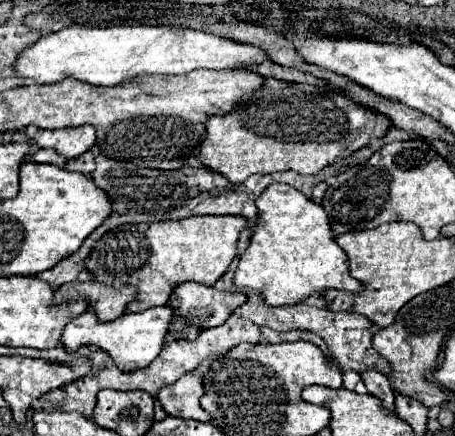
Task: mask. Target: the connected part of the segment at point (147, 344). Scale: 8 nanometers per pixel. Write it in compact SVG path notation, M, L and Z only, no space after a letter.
M156 306L138 314L122 314L112 322L100 322L94 310L86 310L64 328L60 342L66 352L76 352L80 346L98 346L100 350L110 354L118 370L134 372L138 368L146 368L160 354L170 320L172 320L170 306Z

